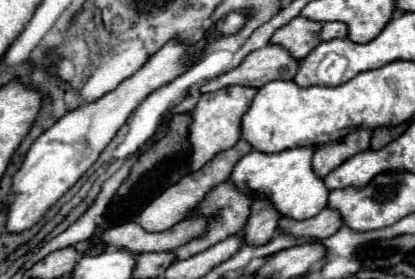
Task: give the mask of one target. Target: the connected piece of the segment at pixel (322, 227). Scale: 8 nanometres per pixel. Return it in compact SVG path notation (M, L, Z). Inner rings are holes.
M325 207L315 217L309 217L303 221L295 221L291 217L283 217L279 221L279 227L285 229L287 233L291 233L293 237L309 237L309 239L319 239L319 241L337 233L341 225L343 225L343 221L341 221L339 211L331 209L331 207Z

